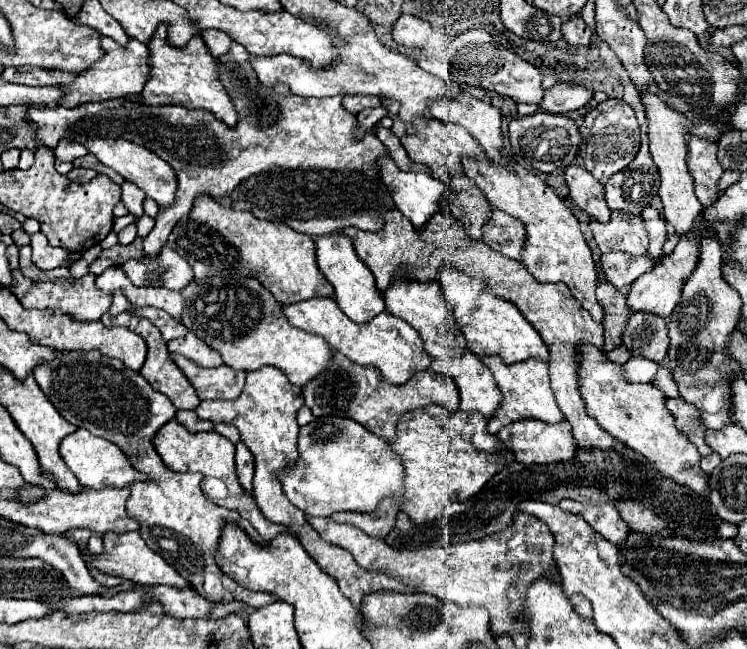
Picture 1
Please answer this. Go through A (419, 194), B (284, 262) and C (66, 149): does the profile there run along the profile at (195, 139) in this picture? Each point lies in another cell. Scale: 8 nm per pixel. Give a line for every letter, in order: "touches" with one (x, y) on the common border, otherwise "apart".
A: touches (381, 179)
B: touches (239, 210)
C: touches (67, 140)

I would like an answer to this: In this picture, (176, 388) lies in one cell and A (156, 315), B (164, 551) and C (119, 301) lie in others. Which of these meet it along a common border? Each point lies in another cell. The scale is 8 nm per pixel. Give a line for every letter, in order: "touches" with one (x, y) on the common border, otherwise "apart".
A: touches (151, 324)
B: touches (158, 390)
C: touches (118, 314)

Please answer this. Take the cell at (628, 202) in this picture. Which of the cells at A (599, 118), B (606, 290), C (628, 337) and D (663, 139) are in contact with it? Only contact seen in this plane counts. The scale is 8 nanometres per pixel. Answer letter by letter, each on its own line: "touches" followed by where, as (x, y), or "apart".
A: touches (629, 163)
B: apart
C: apart
D: touches (654, 161)

